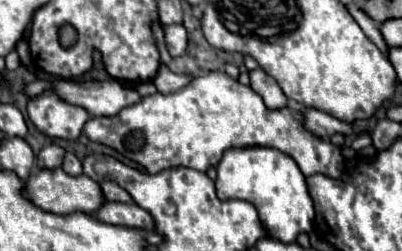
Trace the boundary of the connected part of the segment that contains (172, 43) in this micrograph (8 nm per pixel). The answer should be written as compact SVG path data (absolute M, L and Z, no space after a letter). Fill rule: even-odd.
M184 25L164 27L164 33L166 33L166 45L168 45L170 55L172 57L184 55L184 51L186 51L186 29L184 29Z

